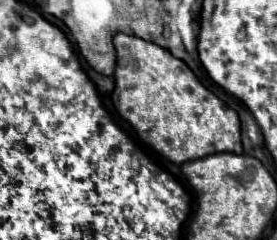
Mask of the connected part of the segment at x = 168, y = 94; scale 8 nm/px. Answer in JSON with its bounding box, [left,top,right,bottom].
[112,33,242,163]

